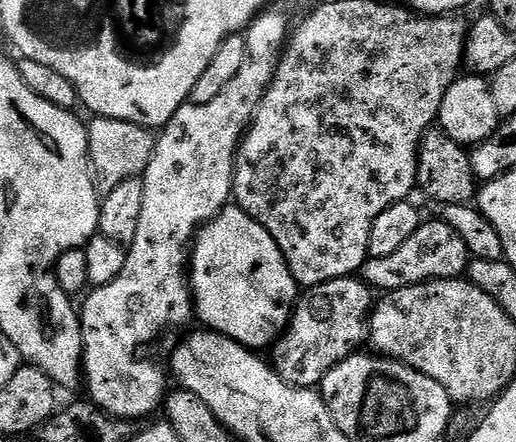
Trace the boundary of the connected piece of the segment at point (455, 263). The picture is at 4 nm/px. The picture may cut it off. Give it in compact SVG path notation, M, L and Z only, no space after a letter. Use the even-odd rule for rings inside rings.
M444 219L426 220L419 231L415 231L415 235L411 235L411 239L407 239L407 243L401 244L391 255L384 259L370 257L361 268L359 276L374 291L394 293L403 287L415 287L419 283L460 278L468 270L470 260L467 243L459 239L459 234Z

